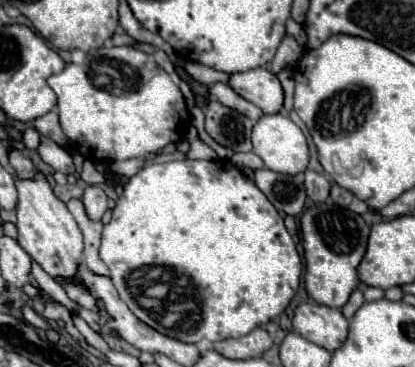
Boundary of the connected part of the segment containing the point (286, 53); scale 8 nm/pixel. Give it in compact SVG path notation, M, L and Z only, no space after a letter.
M286 34L282 44L276 50L274 60L272 60L272 72L278 74L282 68L296 64L302 58L302 54L304 54L304 48L290 34Z

